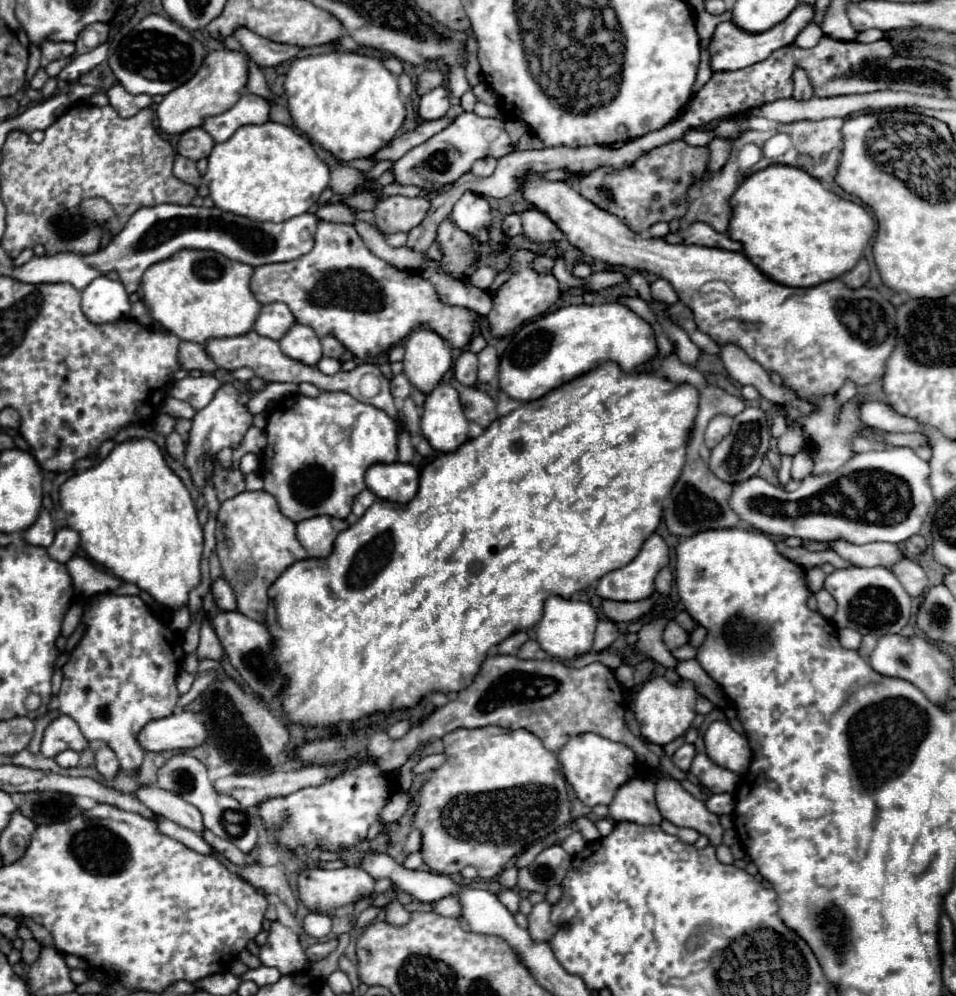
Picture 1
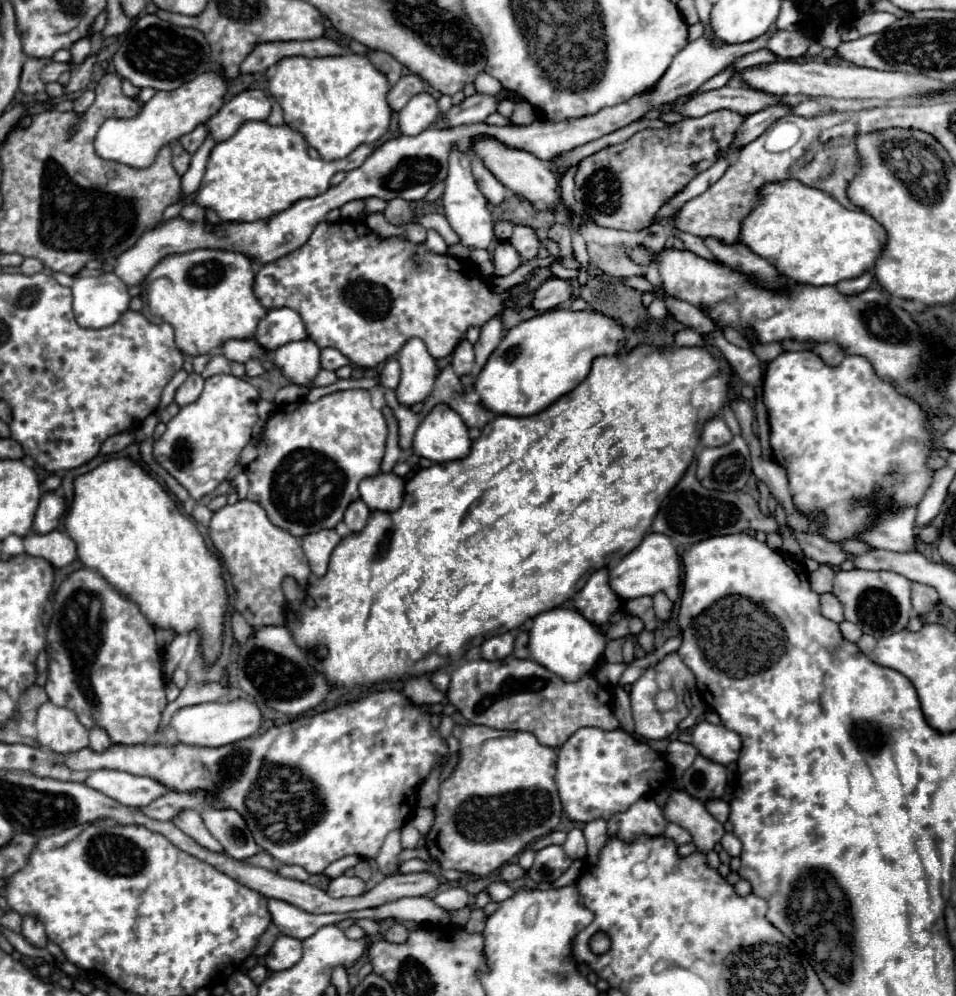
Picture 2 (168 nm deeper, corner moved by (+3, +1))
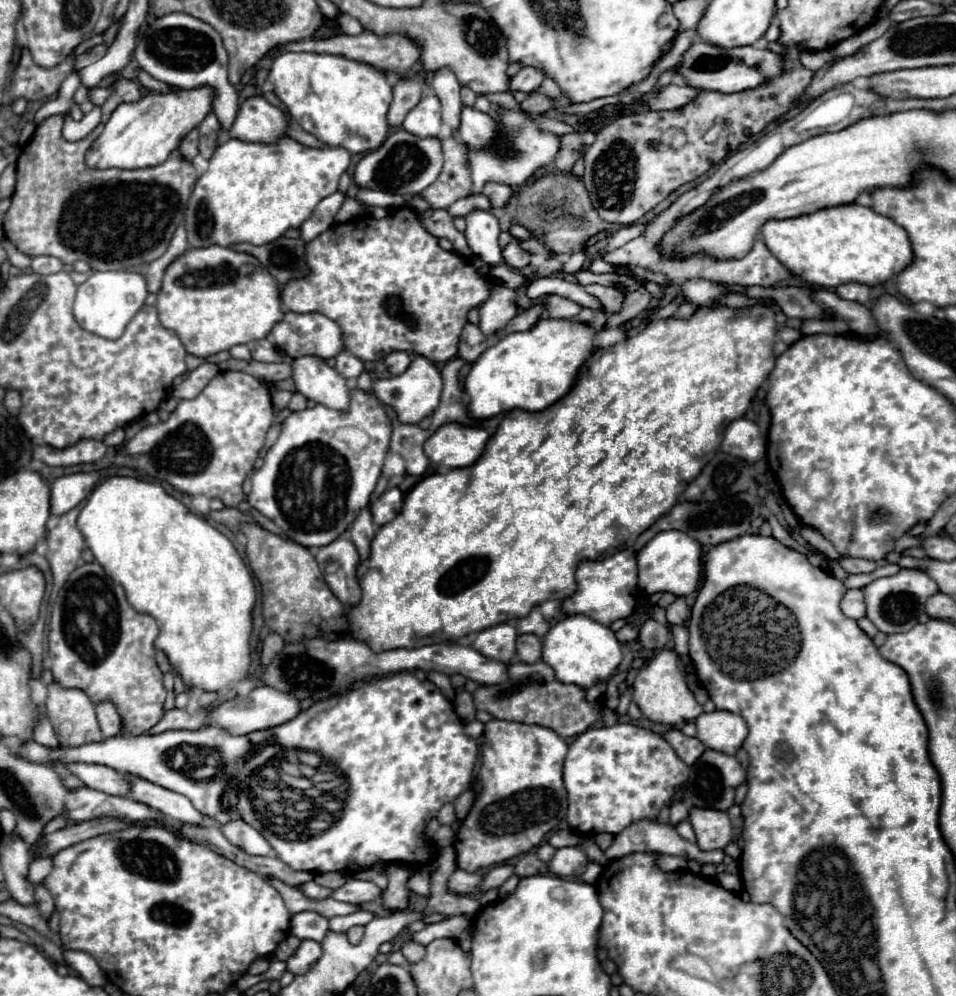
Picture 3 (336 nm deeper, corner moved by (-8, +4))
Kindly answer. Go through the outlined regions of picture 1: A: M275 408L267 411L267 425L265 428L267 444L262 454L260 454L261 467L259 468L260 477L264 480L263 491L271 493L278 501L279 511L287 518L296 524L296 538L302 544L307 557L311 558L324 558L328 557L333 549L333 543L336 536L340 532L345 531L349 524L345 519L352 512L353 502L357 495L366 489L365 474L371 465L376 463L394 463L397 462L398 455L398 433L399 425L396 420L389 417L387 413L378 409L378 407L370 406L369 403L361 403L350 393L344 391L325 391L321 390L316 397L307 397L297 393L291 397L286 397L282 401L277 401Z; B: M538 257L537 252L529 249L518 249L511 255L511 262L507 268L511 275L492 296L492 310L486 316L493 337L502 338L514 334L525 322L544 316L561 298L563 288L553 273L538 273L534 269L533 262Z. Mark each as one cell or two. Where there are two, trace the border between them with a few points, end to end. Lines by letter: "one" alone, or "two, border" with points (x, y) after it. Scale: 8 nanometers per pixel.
A: two, border (344, 519), (328, 514), (318, 514), (313, 517), (304, 518), (297, 524)
B: one

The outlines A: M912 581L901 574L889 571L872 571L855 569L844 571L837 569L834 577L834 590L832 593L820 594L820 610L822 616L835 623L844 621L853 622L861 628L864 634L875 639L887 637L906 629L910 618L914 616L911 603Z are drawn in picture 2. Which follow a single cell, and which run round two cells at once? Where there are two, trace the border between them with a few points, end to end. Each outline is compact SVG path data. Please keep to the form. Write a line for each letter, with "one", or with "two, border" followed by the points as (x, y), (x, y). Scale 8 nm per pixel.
A: two, border (833, 593), (842, 606), (845, 620)

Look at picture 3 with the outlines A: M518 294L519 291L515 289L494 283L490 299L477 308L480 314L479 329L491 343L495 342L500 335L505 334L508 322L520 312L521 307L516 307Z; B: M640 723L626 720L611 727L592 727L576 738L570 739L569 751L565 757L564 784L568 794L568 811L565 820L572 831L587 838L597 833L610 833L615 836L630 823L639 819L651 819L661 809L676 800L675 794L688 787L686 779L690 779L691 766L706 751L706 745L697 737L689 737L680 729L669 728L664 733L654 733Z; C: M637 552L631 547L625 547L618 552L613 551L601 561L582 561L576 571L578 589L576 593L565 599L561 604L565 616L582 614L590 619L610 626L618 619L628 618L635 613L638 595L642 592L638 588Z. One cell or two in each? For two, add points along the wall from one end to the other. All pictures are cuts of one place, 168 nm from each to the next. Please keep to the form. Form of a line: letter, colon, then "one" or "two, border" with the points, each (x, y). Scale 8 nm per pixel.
A: one
B: two, border (663, 733), (663, 738), (675, 753), (690, 766)
C: one

